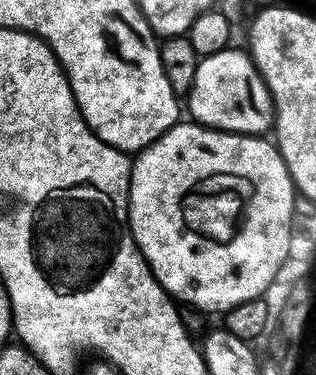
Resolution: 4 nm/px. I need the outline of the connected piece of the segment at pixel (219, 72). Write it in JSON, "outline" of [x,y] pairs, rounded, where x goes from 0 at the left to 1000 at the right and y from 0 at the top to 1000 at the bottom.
{"outline":[[[722,131],[639,160],[620,192],[617,232],[592,261],[608,320],[658,344],[750,363],[842,363],[873,325],[873,283],[835,205],[772,133]]]}

